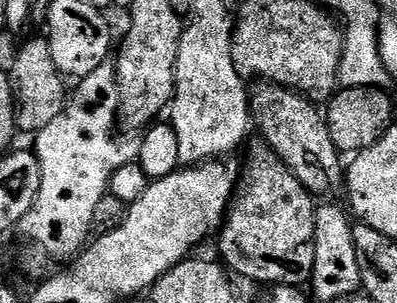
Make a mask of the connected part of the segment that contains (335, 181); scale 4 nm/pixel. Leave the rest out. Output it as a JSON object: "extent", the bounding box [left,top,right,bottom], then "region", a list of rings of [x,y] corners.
{"extent":[250,84,344,195],"region":[[[273,84],[259,85],[258,91],[250,94],[250,117],[253,125],[260,133],[261,141],[266,142],[280,156],[280,160],[286,167],[294,171],[296,180],[304,184],[304,188],[309,190],[311,195],[334,194],[344,186],[344,158],[338,153],[336,144],[332,144],[332,132],[328,132],[326,115],[321,109],[318,110],[313,101],[304,94],[299,94],[296,90],[289,90],[286,86],[276,86]]]}

